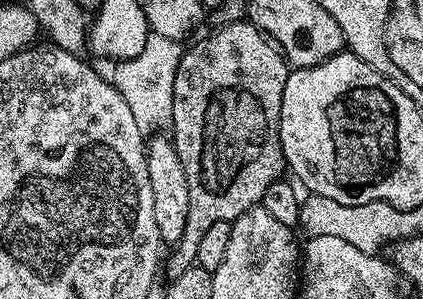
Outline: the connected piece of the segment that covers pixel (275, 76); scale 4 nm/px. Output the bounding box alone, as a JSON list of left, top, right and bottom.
[164,20,291,279]

